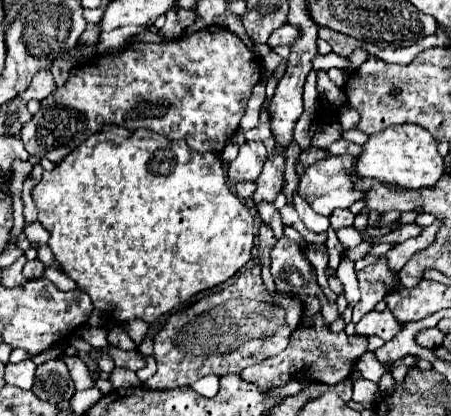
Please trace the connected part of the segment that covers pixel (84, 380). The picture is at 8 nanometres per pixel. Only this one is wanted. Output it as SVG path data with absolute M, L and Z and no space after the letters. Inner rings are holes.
M63 359L69 373L71 373L71 379L75 383L75 389L77 391L83 391L83 389L89 389L94 387L94 380L89 377L89 371L87 371L87 365L81 361L81 359Z

